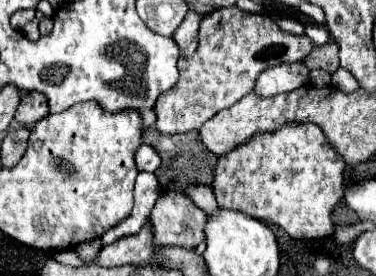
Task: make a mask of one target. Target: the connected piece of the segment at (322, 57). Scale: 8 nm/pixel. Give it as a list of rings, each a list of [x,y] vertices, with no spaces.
[[[326,42],[324,46],[318,46],[318,50],[312,50],[310,56],[304,58],[304,62],[308,68],[322,68],[322,70],[334,72],[340,66],[338,50],[340,48],[336,46],[336,42],[332,42],[332,44]]]

